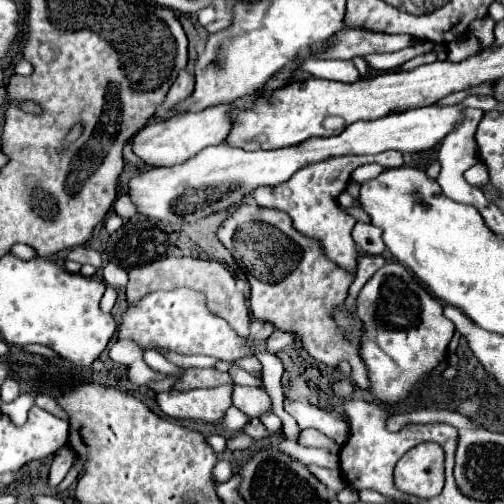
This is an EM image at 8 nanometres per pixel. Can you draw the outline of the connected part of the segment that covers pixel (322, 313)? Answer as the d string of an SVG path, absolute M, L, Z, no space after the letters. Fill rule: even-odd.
M241 202L235 212L221 222L217 238L233 254L235 262L249 280L249 304L255 318L273 322L279 330L295 334L307 354L325 366L335 368L339 360L347 358L351 364L351 382L357 388L369 388L367 370L359 354L349 340L343 338L343 332L331 316L347 298L347 290L355 274L335 262L331 264L319 240L297 232L287 212L275 208Z

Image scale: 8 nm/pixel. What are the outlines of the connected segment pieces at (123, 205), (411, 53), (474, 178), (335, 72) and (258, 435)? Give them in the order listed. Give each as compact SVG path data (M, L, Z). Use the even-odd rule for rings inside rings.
M121 194L117 200L115 200L115 204L113 204L113 210L121 216L121 218L131 218L131 216L135 216L135 204L131 202L131 198L129 198L129 194Z
M419 40L413 46L403 48L399 52L393 52L393 54L371 54L371 56L365 56L365 60L367 60L367 64L371 68L377 68L377 70L395 70L395 68L399 68L401 64L405 64L407 60L411 60L411 58L415 58L419 54L433 52L433 48L435 48L435 44Z
M477 162L471 170L465 172L465 178L469 184L473 186L481 186L481 184L487 184L489 182L489 176L487 176L487 166L483 162Z
M305 60L303 72L315 78L327 78L337 82L355 82L359 80L359 72L351 60Z
M258 418L251 419L243 428L243 432L255 440L264 439L271 435Z

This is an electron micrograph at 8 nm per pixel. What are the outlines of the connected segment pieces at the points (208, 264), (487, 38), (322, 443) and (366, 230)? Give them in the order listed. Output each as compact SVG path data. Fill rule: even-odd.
M161 258L155 260L151 264L133 268L129 272L129 282L127 282L127 300L129 304L133 304L135 300L139 300L141 296L145 296L147 292L155 292L155 290L173 290L173 288L195 288L207 294L207 306L215 316L221 316L223 320L227 320L231 324L231 328L235 332L241 332L241 336L249 334L249 306L247 300L241 292L237 292L235 288L235 278L229 274L229 270L217 262L217 260L199 260L199 258Z
M489 16L485 18L477 19L470 24L470 31L473 32L481 48L487 48L493 44L495 36L493 36L493 26L495 26L495 20L491 20Z
M307 428L301 431L297 440L298 444L305 447L321 447L330 450L332 453L338 453L340 446L330 438L322 434L316 429Z
M357 222L353 228L353 240L355 240L357 248L365 254L383 254L385 242L383 242L381 234L383 234L381 228L377 228L373 224Z

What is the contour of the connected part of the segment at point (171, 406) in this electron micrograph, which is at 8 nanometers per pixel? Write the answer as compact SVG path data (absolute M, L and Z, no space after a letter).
M223 384L211 390L187 390L187 392L159 392L157 402L163 414L175 420L197 420L205 424L219 424L231 402L233 384Z

